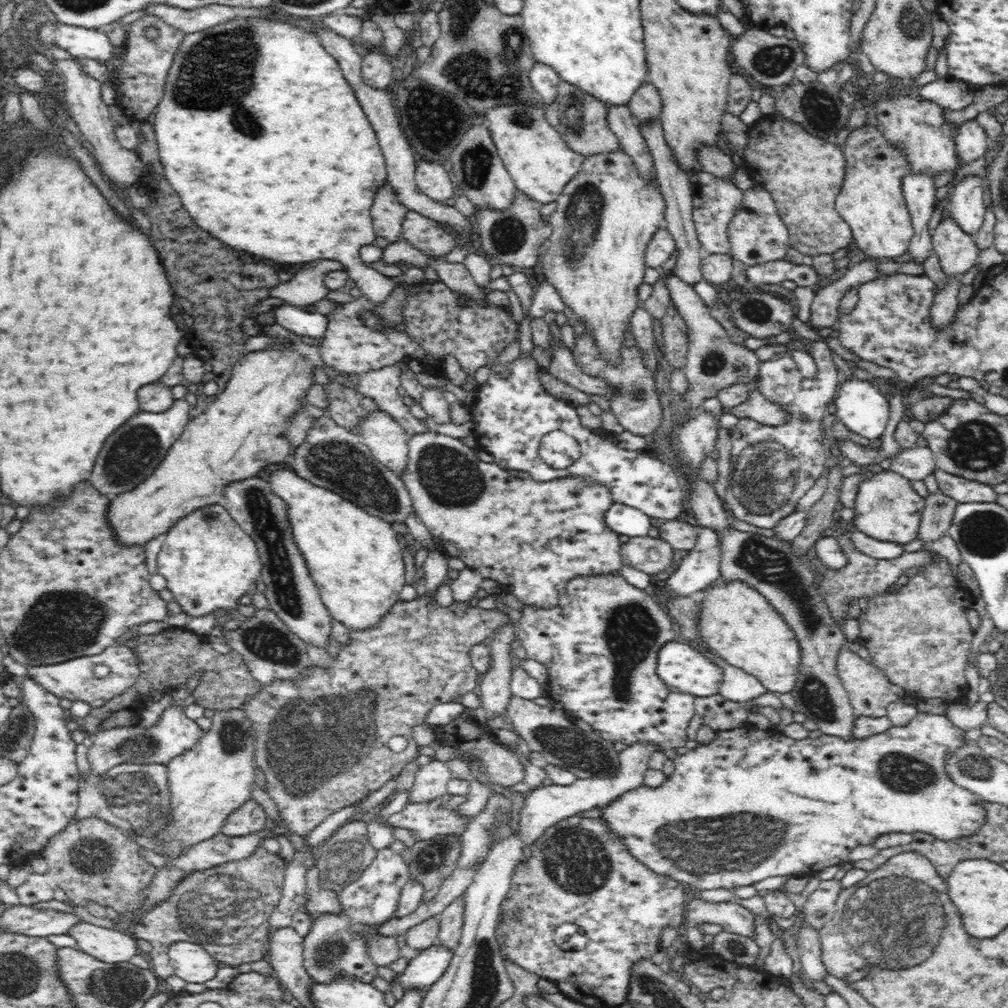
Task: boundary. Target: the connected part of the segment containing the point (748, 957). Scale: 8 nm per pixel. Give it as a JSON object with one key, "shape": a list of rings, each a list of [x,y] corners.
{"shape":[[[723,930],[714,935],[711,948],[716,955],[740,965],[757,964],[759,946],[752,938]]]}

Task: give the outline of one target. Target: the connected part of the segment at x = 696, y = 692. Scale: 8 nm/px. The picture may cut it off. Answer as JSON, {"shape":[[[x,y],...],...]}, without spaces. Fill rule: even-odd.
{"shape":[[[680,640],[667,642],[658,652],[657,675],[668,686],[695,697],[718,694],[723,682],[723,671],[719,665],[716,665],[711,658],[706,657],[693,646],[684,644]]]}

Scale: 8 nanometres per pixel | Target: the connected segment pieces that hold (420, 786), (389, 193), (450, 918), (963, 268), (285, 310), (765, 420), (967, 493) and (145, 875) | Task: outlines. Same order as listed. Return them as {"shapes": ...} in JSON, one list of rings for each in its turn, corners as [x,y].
{"shapes":[[[[438,759],[420,766],[414,786],[409,790],[409,802],[428,802],[440,799],[447,793],[448,782],[452,780],[450,767]]],[[[384,182],[375,194],[370,214],[375,234],[390,243],[401,238],[408,207],[398,199],[390,183]]],[[[460,896],[450,903],[439,916],[438,943],[448,947],[452,952],[459,945],[459,938],[464,927],[464,906],[465,902]]],[[[952,218],[942,219],[931,242],[947,277],[964,275],[978,262],[979,251],[972,236],[964,233]]],[[[282,304],[281,306],[273,308],[272,310],[273,310],[274,322],[276,324],[280,324],[280,326],[283,326],[284,328],[290,330],[290,332],[294,332],[294,334],[298,334],[300,336],[310,336],[312,338],[320,339],[319,344],[321,343],[321,340],[323,339],[323,336],[327,331],[328,321],[326,315],[316,312],[308,312],[305,311],[304,309],[300,309],[300,307],[291,306],[290,304]]],[[[757,390],[750,391],[749,397],[741,405],[724,408],[722,412],[734,414],[740,419],[751,418],[765,425],[784,424],[789,419],[789,414],[783,408],[764,398],[763,393]]],[[[938,468],[932,473],[937,480],[939,492],[953,498],[956,502],[995,502],[997,499],[997,494],[992,489],[993,485],[954,476]]],[[[72,818],[67,827],[52,836],[44,847],[42,856],[48,870],[44,874],[33,872],[15,888],[20,905],[54,900],[54,890],[64,890],[68,900],[78,906],[86,907],[88,902],[97,902],[121,914],[144,904],[142,892],[156,876],[157,867],[138,854],[137,843],[124,835],[118,826],[99,818]]]]}

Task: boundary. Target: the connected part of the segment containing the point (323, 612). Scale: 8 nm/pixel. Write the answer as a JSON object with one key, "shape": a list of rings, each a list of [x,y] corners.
{"shape":[[[256,476],[231,482],[218,504],[228,509],[231,517],[256,543],[262,565],[259,580],[266,584],[264,594],[269,608],[305,645],[326,649],[332,632],[331,614],[322,602],[316,581],[312,579],[306,561],[294,542],[286,501],[272,491],[268,481]]]}

